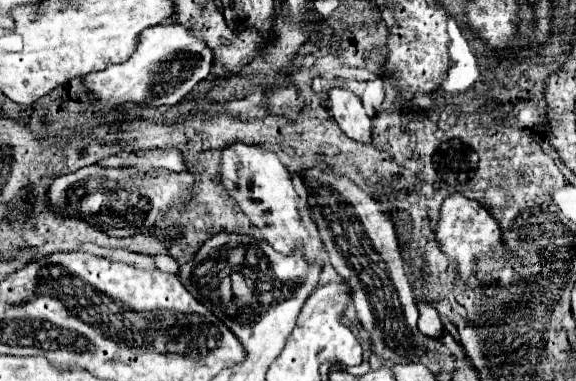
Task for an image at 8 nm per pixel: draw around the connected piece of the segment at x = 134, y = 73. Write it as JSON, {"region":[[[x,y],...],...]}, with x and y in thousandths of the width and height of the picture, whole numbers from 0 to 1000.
{"region":[[[273,63],[245,84],[241,121],[224,157],[196,168],[175,189],[151,194],[144,226],[151,231],[155,257],[175,268],[172,294],[193,299],[196,289],[217,273],[238,273],[255,283],[300,278],[314,268],[342,215],[349,215],[370,168],[366,131],[339,100],[321,68],[311,63]]]}

